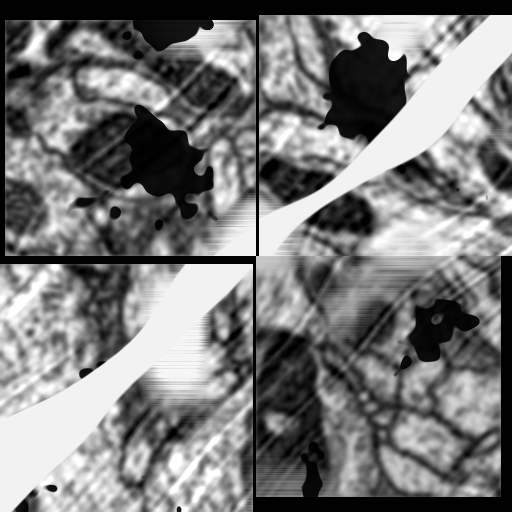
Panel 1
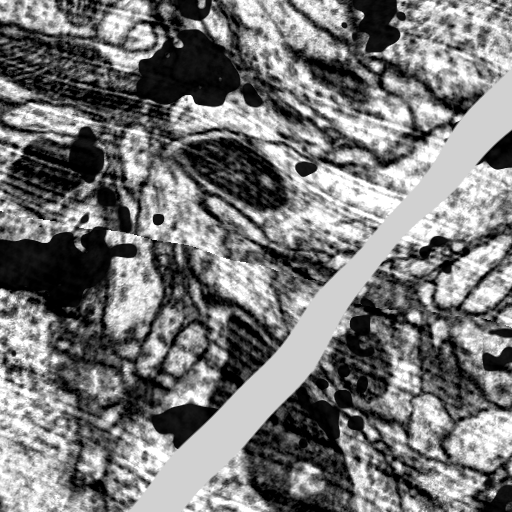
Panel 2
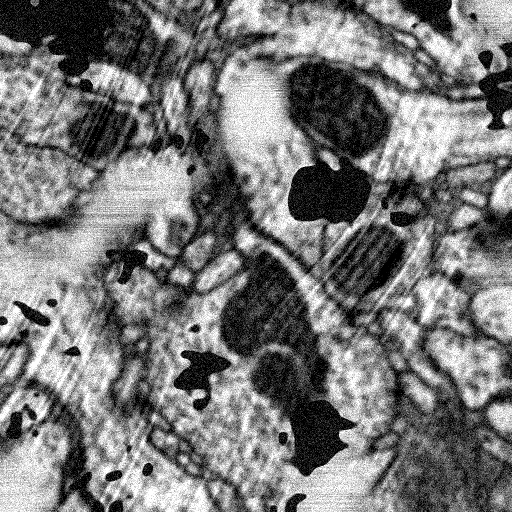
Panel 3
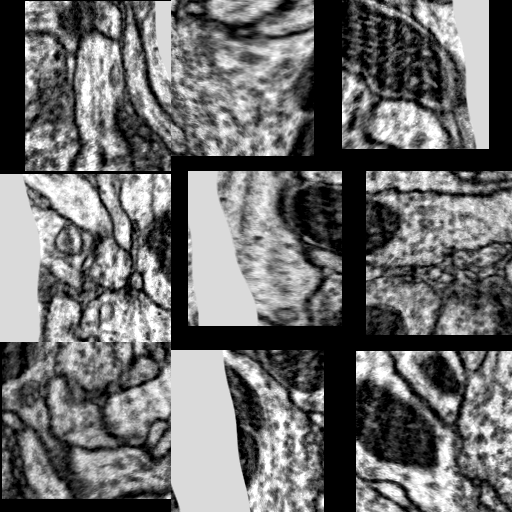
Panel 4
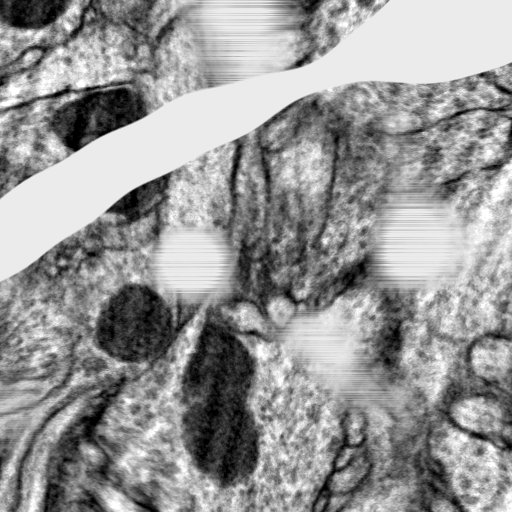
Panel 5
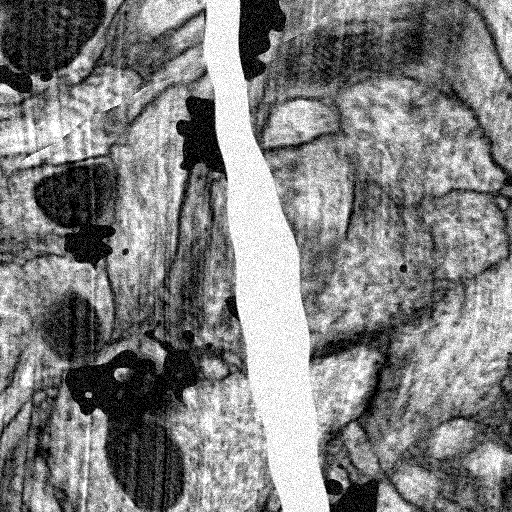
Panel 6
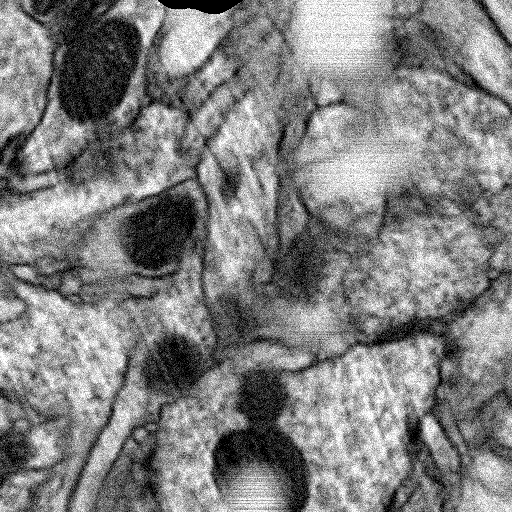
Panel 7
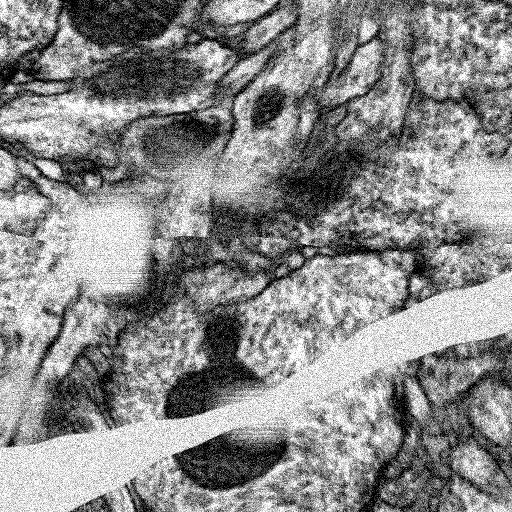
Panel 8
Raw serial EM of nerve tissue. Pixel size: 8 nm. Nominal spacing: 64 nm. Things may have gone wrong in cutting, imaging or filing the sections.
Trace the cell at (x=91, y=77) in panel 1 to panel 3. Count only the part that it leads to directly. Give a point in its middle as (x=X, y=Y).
(x=123, y=85)

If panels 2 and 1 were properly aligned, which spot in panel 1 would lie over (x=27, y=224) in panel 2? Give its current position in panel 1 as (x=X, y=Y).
(x=42, y=183)

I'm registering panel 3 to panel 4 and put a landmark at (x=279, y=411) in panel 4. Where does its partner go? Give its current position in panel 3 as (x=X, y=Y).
(x=330, y=324)

